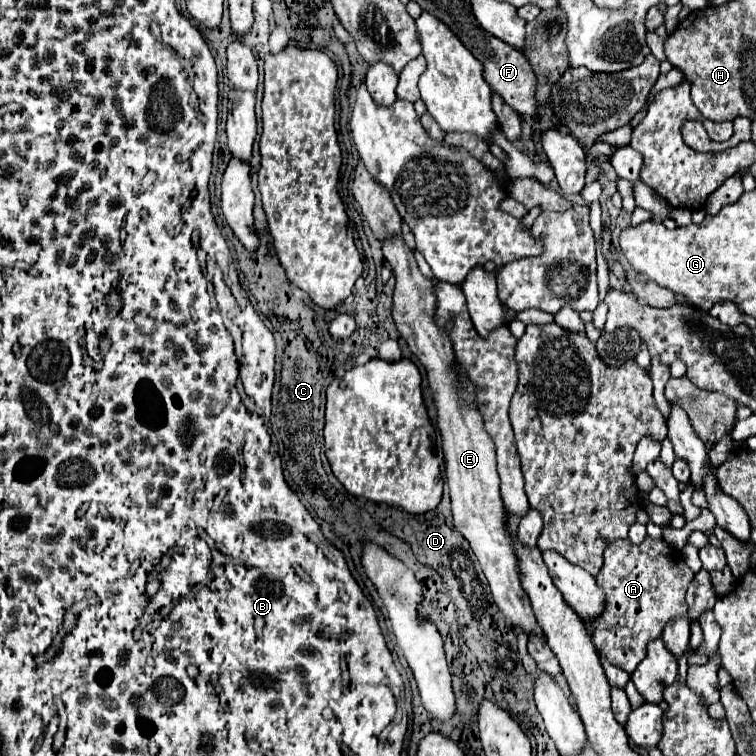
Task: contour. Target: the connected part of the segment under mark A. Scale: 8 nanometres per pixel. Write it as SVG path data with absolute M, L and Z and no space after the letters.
M647 535L641 545L629 539L609 543L605 549L605 565L597 575L597 585L607 595L605 611L597 621L585 625L601 655L619 669L633 673L647 653L647 643L661 635L669 619L687 613L685 591L691 579L693 571L685 565L681 551L663 539L651 539Z

